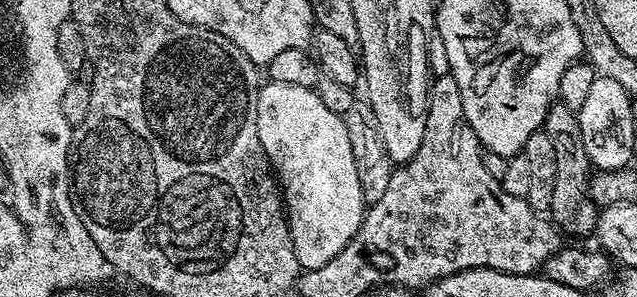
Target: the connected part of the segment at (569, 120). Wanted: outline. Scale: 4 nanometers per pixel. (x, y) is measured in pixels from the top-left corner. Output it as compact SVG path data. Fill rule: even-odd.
M552 101L547 108L547 118L543 121L542 133L551 135L553 149L557 155L557 184L553 187L553 204L549 211L551 221L564 235L594 235L599 224L600 211L597 209L594 197L589 193L589 187L593 182L593 165L586 154L585 144L582 143L578 113L565 108L565 104L561 101Z

